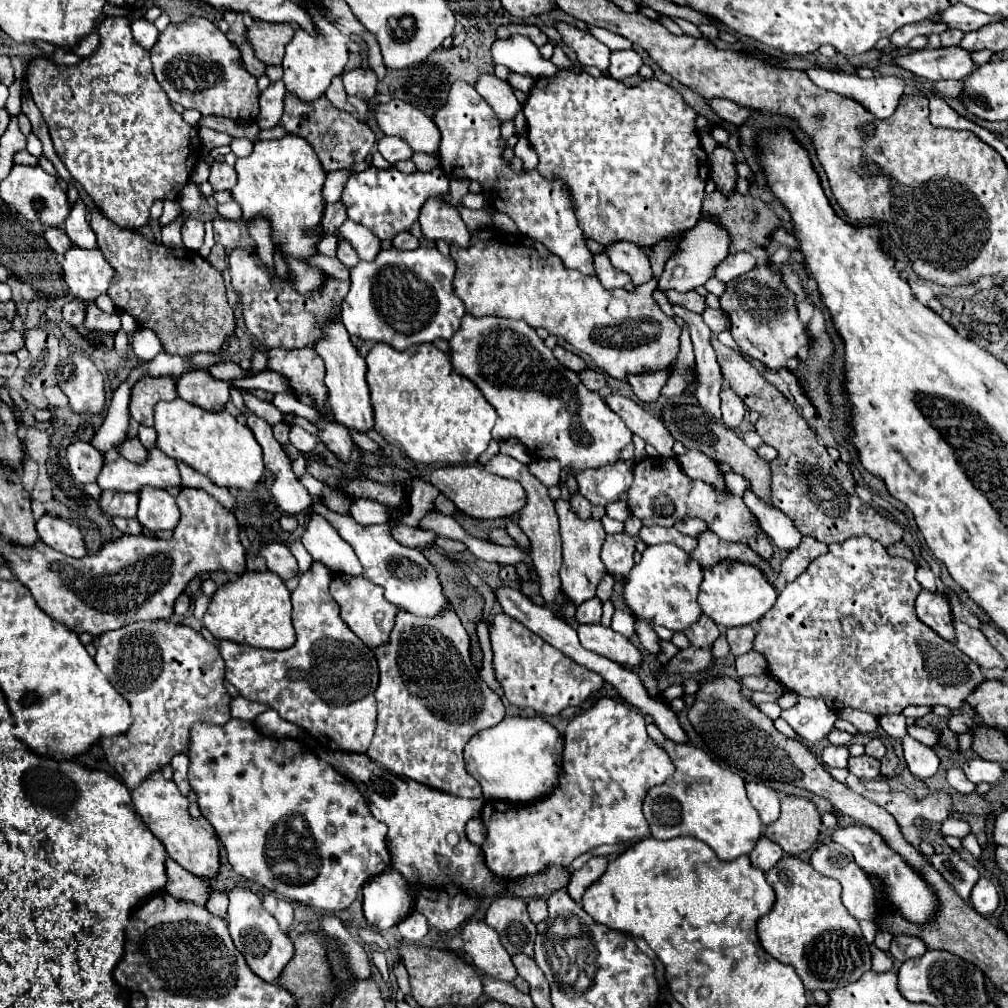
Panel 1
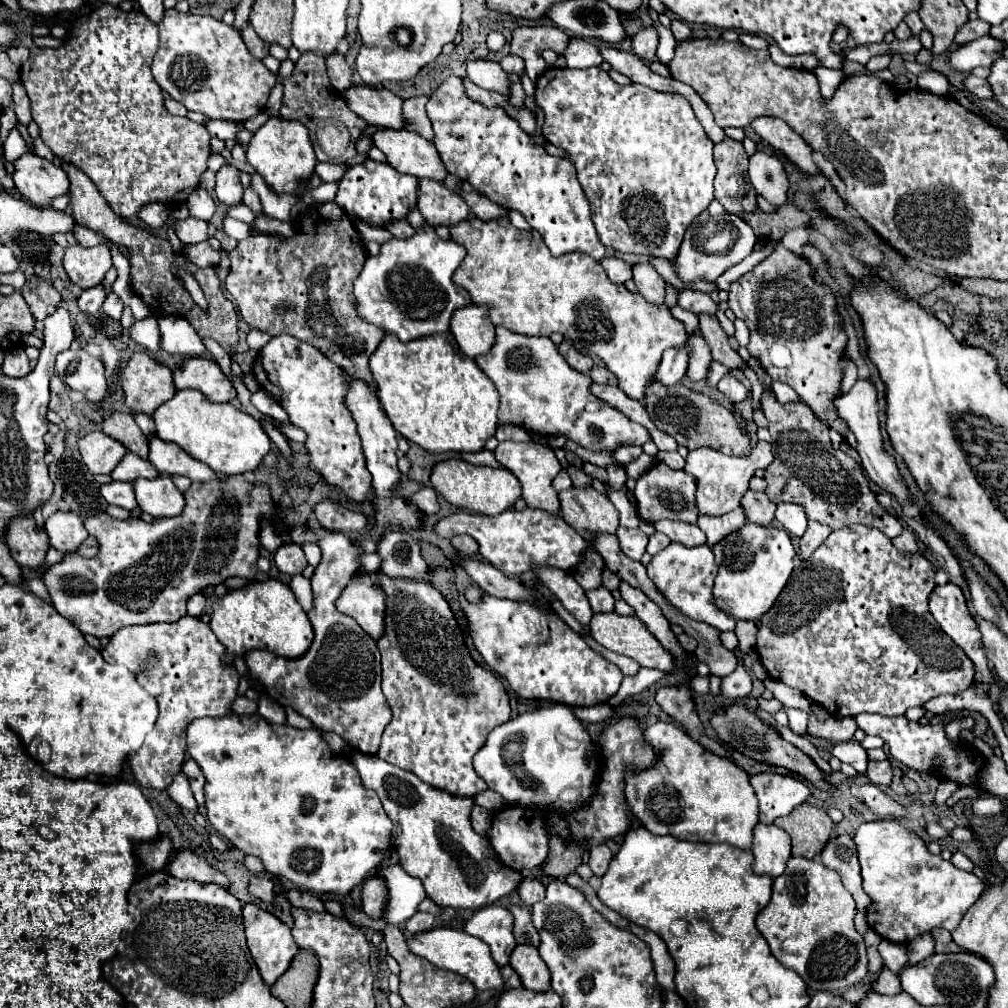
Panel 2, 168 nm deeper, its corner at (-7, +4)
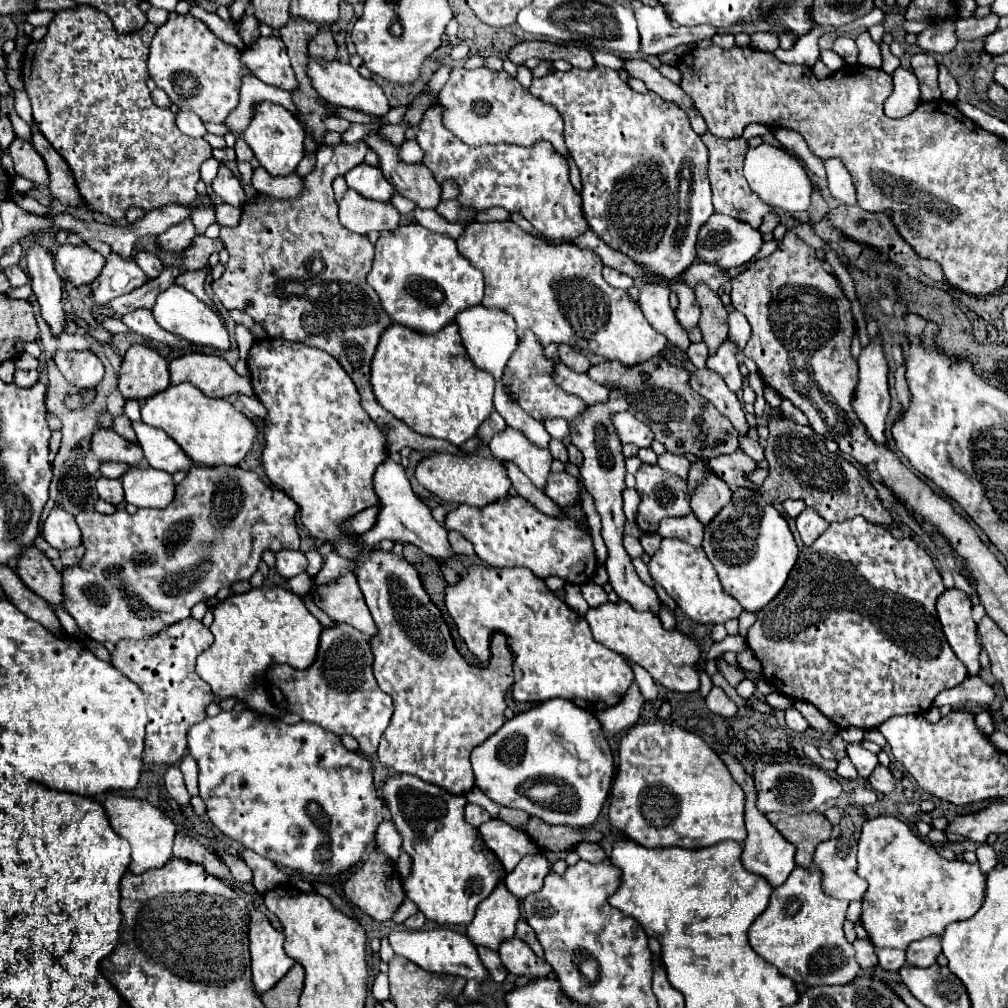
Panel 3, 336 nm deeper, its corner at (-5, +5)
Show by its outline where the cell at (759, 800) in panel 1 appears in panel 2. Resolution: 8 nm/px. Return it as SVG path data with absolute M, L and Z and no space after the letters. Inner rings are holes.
M766 771L754 775L750 783L760 803L760 823L772 823L810 799L810 789L794 775Z

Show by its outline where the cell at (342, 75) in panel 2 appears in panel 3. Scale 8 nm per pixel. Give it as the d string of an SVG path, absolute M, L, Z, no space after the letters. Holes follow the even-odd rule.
M318 32L316 40L312 40L312 48L310 48L310 56L312 58L328 58L334 60L338 54L338 46L332 38L332 32Z

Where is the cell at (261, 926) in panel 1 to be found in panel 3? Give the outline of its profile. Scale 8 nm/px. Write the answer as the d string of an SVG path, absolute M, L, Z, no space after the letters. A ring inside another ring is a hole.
M250 910L250 956L252 956L252 982L258 994L270 990L292 966L294 960L284 950L284 934L278 932L260 910Z

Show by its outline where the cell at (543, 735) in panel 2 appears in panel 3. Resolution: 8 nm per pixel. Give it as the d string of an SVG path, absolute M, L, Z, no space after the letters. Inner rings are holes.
M548 700L506 720L496 734L474 748L472 770L476 786L490 800L510 808L520 808L548 824L580 828L590 826L598 818L610 792L614 760L594 714L576 708L576 704L568 700ZM550 782L554 784L554 796L534 794L532 798L532 788Z

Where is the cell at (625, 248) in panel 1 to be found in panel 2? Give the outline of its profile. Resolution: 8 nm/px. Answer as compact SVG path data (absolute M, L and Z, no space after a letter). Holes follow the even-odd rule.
M634 265L634 283L638 287L638 293L646 301L650 301L652 305L664 307L666 281L656 273L652 265Z

